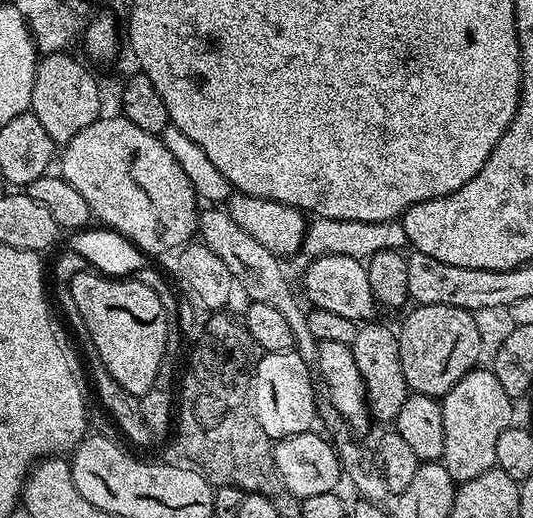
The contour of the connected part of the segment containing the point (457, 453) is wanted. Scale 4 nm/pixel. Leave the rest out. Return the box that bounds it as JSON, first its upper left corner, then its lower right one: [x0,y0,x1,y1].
[441,369,513,484]

